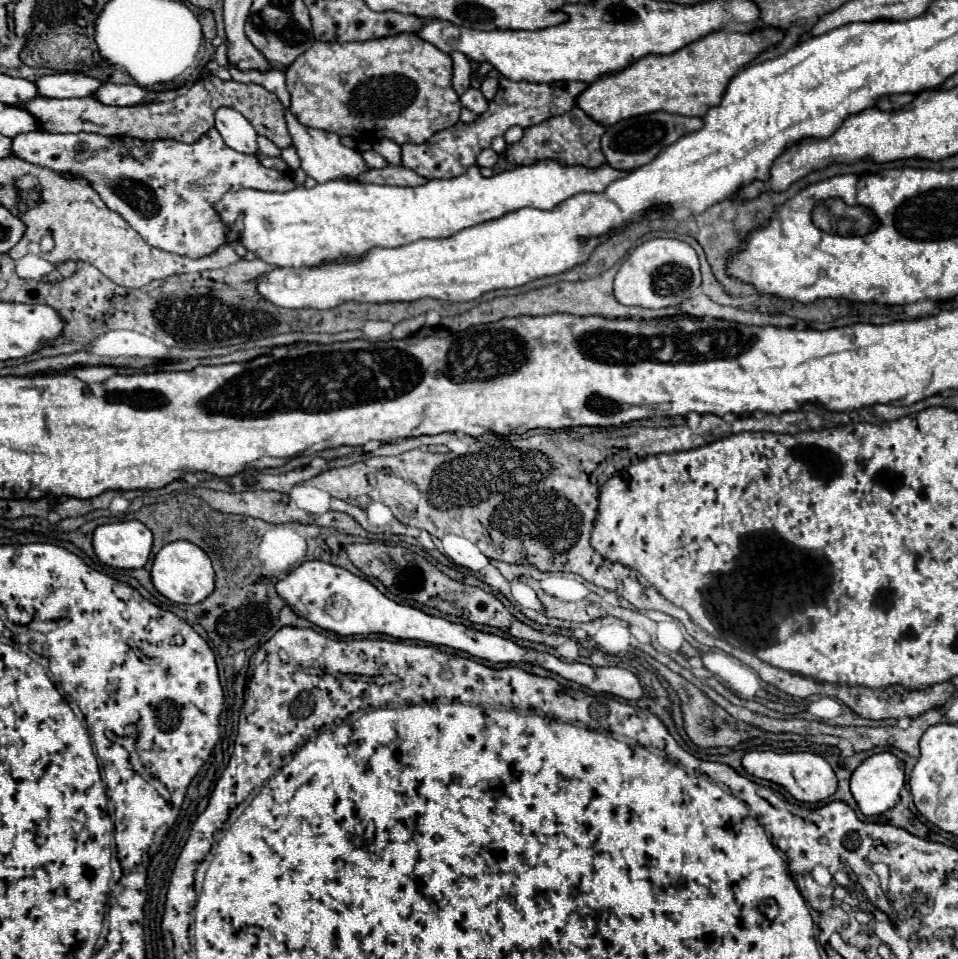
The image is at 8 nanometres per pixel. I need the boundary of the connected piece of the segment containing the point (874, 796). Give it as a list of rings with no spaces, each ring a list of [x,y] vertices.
[[[892,752],[872,754],[854,770],[850,788],[862,814],[882,814],[900,800],[900,790],[904,788],[904,762]]]

